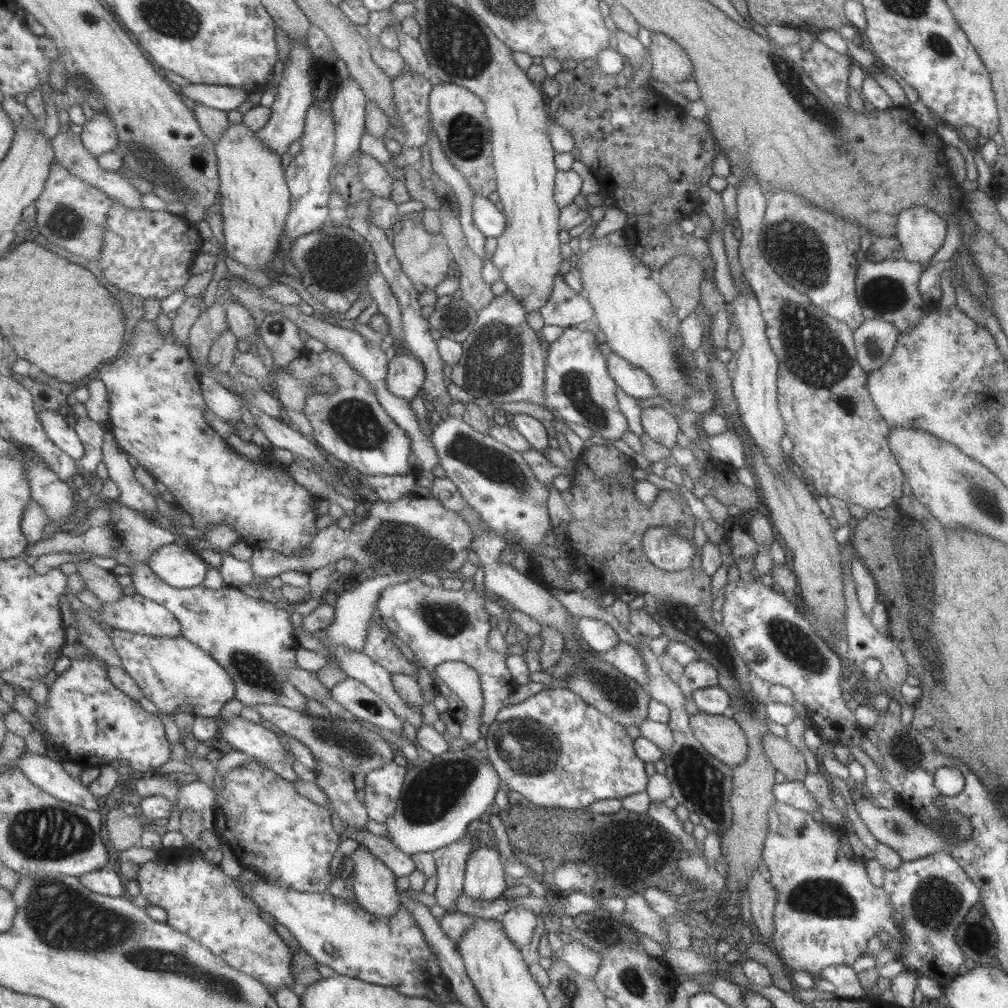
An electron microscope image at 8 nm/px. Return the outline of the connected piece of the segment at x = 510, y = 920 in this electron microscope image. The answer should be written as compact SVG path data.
M514 906L505 914L502 914L496 924L501 932L504 932L508 939L520 950L526 949L531 935L535 932L537 918L532 912L524 909L524 906Z

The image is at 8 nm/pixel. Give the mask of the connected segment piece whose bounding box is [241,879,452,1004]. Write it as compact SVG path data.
M267 880L255 884L241 883L241 889L255 901L263 911L272 915L277 923L287 928L293 938L318 964L324 964L336 974L349 976L369 984L393 987L396 992L409 997L425 997L437 1004L451 1002L449 984L442 974L437 959L427 946L423 935L417 928L416 920L400 904L390 918L367 914L356 902L330 895L328 892L301 892L274 885Z

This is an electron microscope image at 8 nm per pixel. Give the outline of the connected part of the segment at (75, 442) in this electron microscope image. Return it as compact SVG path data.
M37 408L40 421L47 431L49 438L60 446L67 454L70 454L78 461L85 456L85 446L81 438L77 436L75 428L67 424L67 420L62 415L62 411Z

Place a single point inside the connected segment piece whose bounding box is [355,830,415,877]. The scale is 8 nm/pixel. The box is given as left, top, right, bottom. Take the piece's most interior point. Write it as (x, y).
(399, 863)

